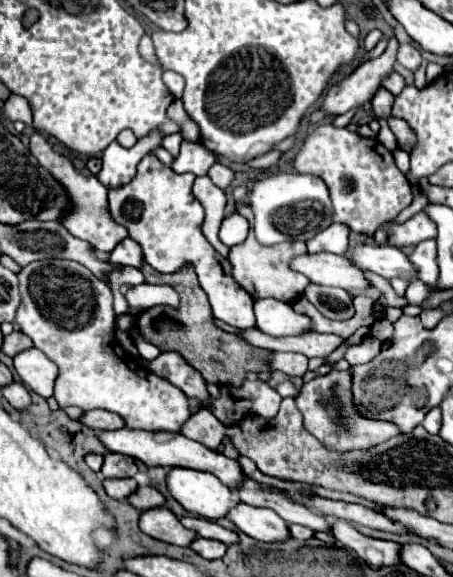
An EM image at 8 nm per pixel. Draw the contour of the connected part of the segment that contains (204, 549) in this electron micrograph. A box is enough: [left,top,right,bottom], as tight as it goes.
[191,537,227,559]

